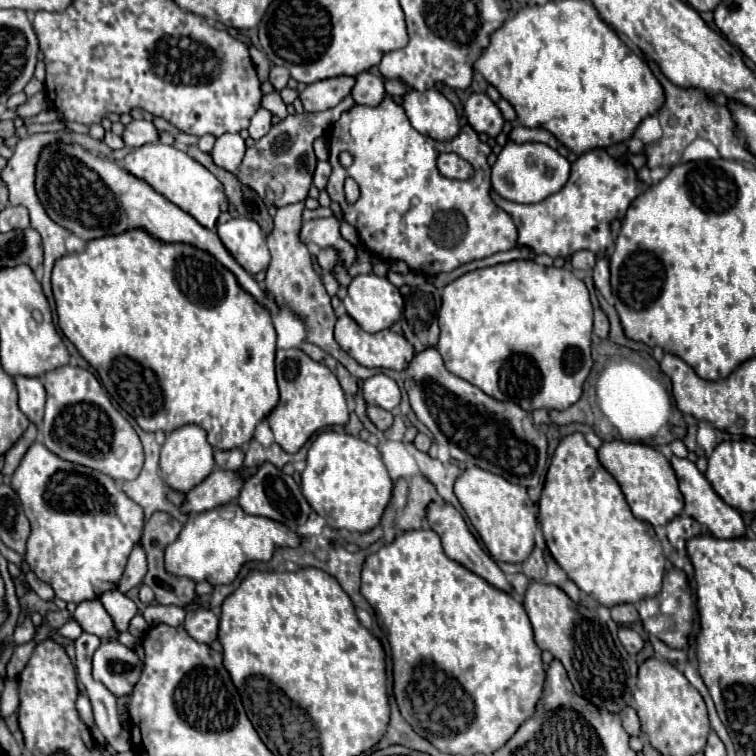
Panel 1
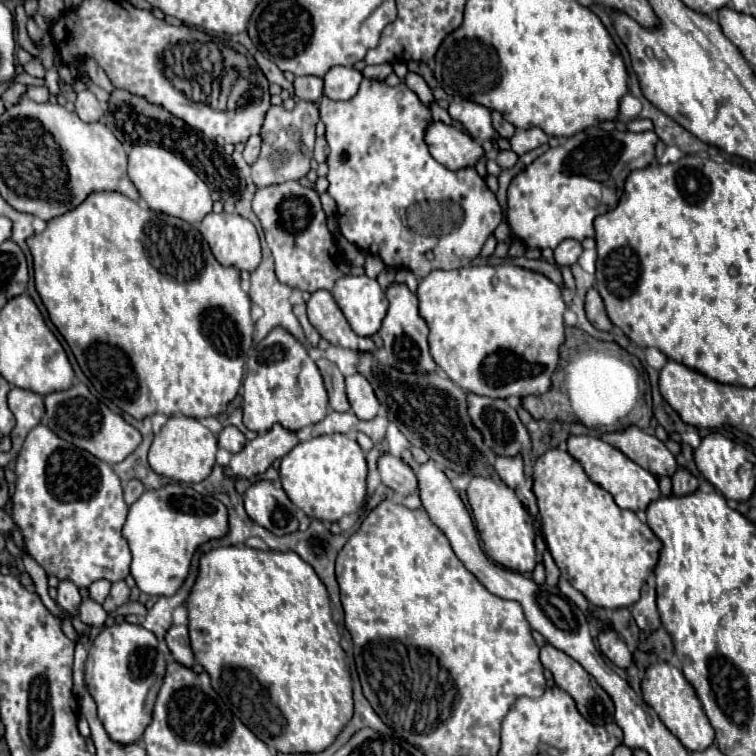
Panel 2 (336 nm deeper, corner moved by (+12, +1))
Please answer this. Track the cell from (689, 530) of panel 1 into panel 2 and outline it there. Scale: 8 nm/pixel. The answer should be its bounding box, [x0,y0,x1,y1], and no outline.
[672,467,698,495]

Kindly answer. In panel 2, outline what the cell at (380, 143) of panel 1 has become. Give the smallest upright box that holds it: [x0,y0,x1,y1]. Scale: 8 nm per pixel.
[320,79,502,277]

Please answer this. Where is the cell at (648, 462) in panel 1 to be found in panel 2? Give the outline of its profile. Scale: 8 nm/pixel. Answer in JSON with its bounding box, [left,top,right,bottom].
[568,435,660,511]

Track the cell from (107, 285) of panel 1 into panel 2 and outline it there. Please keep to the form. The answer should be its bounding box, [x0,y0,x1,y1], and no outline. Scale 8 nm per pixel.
[26,191,254,419]

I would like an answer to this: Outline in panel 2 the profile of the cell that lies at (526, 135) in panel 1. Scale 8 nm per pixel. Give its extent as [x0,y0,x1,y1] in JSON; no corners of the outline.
[510,127,548,155]

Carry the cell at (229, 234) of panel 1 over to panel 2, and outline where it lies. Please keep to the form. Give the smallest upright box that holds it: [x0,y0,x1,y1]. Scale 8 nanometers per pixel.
[198,213,262,271]

